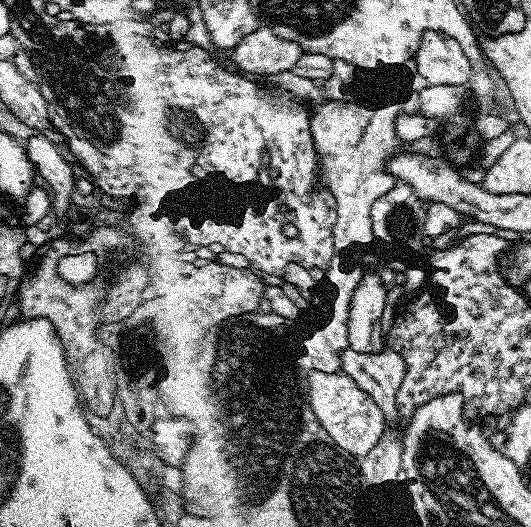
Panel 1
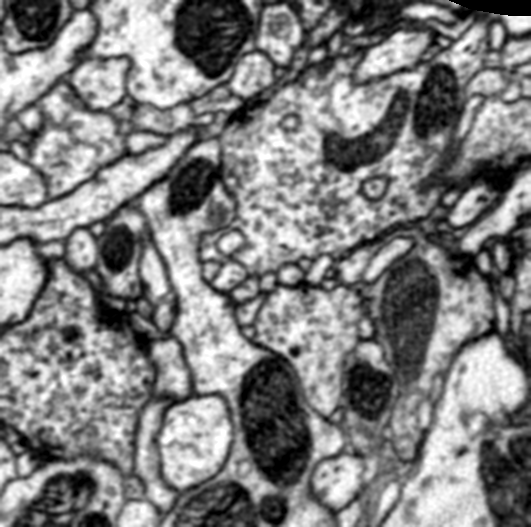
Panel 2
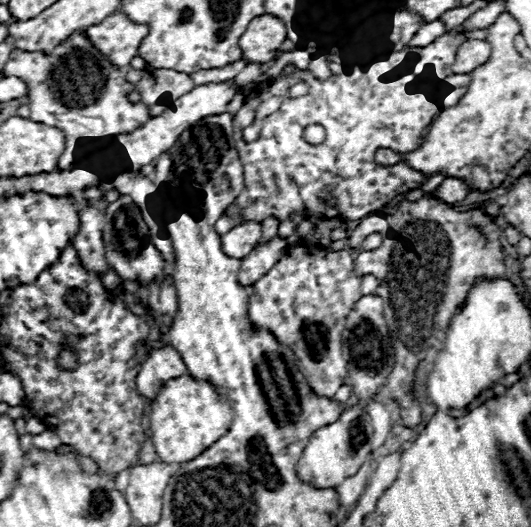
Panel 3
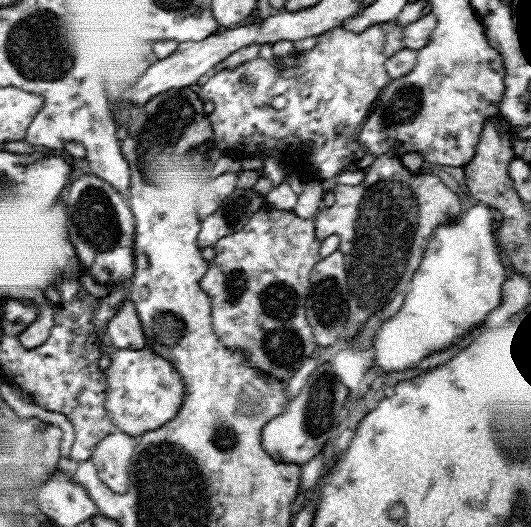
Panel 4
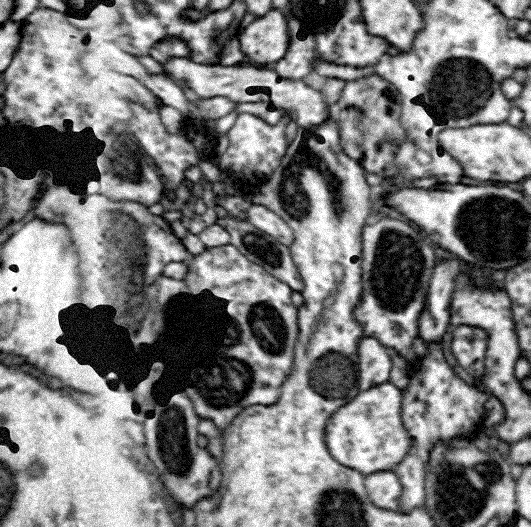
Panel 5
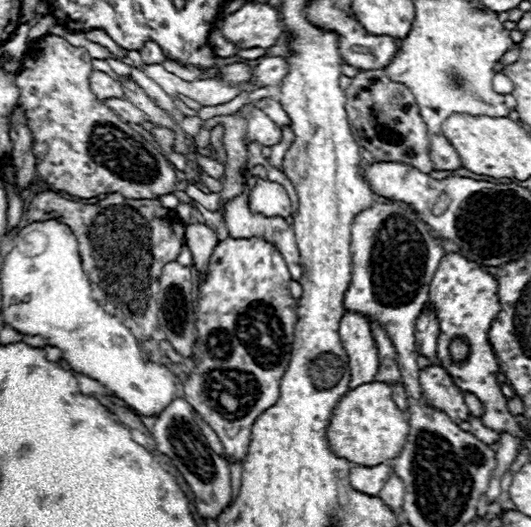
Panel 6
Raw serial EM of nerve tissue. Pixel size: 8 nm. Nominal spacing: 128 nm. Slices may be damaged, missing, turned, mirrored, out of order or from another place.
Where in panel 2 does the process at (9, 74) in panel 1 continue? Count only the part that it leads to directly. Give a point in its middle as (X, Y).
(513, 94)

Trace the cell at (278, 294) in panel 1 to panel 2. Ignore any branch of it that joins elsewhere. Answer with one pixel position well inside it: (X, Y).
(246, 315)

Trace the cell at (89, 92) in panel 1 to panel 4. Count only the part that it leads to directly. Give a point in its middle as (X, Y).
(329, 90)

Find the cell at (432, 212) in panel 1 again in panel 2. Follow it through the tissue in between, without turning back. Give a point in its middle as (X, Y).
(81, 250)

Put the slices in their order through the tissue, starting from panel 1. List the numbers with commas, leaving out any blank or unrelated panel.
1, 2, 3, 4, 5, 6

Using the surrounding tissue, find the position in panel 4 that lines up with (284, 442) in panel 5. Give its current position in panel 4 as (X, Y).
(212, 410)

